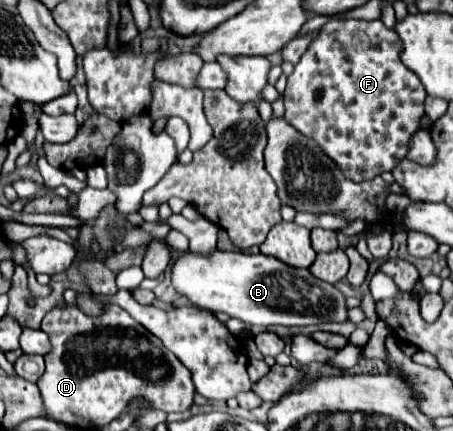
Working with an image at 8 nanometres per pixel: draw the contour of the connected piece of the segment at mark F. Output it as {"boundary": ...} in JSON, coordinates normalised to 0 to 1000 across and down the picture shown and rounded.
{"boundary":[[[724,46],[649,167],[627,213],[627,278],[693,325],[777,422],[865,399],[896,371],[909,316],[927,302],[940,209],[879,135],[879,79],[839,46]]]}

